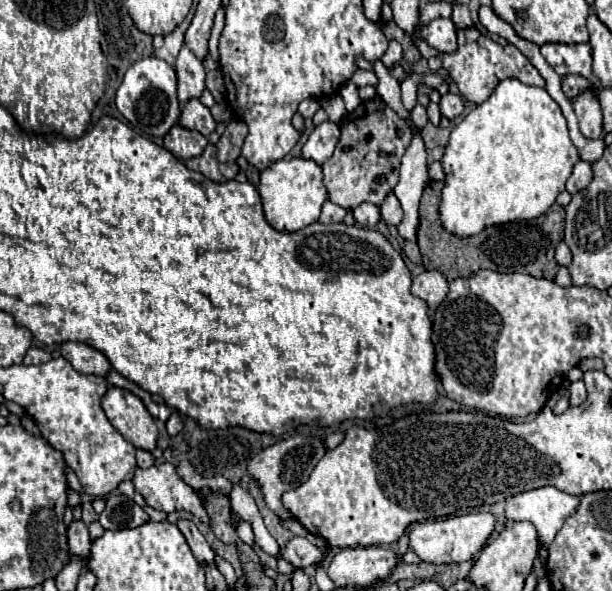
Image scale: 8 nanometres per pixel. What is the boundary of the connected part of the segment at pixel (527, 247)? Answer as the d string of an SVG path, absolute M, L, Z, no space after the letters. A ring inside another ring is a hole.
M431 180L421 196L419 208L419 232L417 244L423 256L425 270L439 270L449 282L459 276L469 276L475 270L495 270L495 272L521 272L535 278L553 280L557 276L557 262L553 258L557 244L563 240L563 218L565 210L553 204L547 214L529 222L509 222L501 226L491 226L485 232L469 238L457 238L443 228L439 222L439 202L441 202L443 182Z

